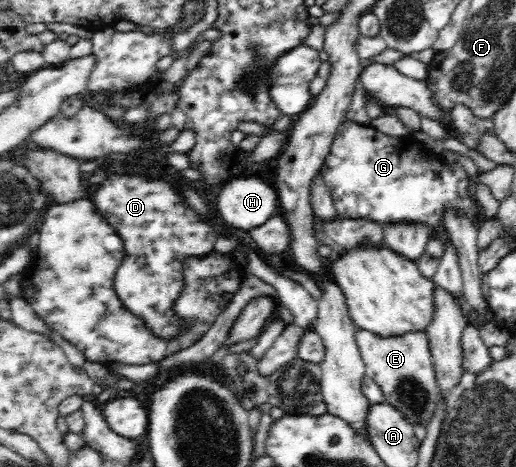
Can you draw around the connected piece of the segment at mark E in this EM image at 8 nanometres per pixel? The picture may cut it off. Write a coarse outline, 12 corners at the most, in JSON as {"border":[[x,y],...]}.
{"border":[[354,325],[366,376],[412,425],[440,396],[426,330]]}

